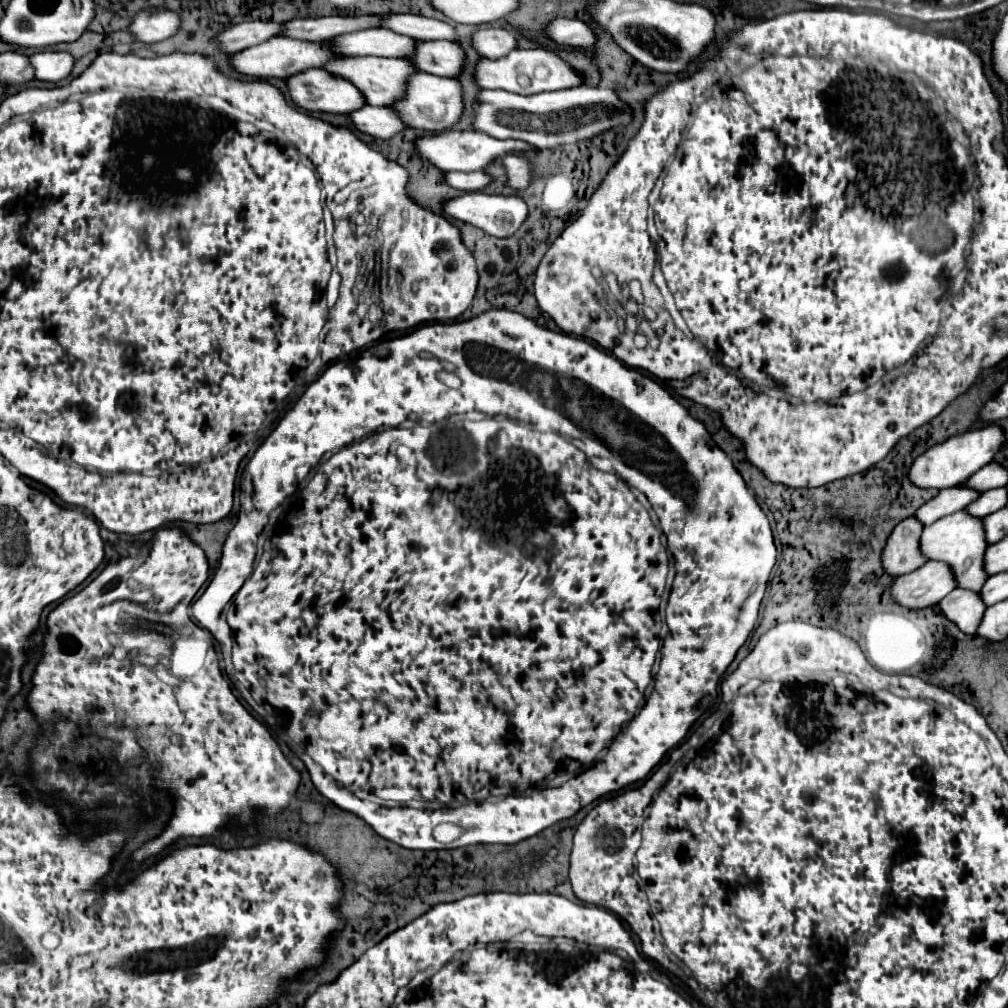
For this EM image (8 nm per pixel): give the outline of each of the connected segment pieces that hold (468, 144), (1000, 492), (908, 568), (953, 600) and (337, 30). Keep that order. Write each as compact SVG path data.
M444 130L440 134L428 134L428 136L420 136L414 140L414 148L416 154L422 162L428 162L432 166L436 166L438 170L444 172L476 172L476 170L484 170L484 166L488 166L490 162L494 162L496 158L508 154L508 152L522 152L522 150L532 150L530 144L524 144L520 140L498 140L492 138L488 134L482 132L474 132L474 130L466 130L466 132L458 132L458 130Z
M994 488L994 490L988 490L984 494L980 494L972 506L968 506L968 514L974 516L974 518L984 518L1000 508L1004 508L1004 502L1006 502L1006 490L1004 488Z
M906 518L900 522L886 540L882 550L882 568L890 576L900 576L916 570L926 558L920 558L920 534L922 524L916 518Z
M952 590L940 604L938 604L940 612L944 614L944 618L948 618L950 622L954 622L960 632L964 634L974 634L976 626L980 624L980 614L984 614L986 606L984 602L980 602L978 594L972 594L970 590Z
M326 16L326 18L296 18L282 24L280 36L320 42L352 30L378 28L374 16Z

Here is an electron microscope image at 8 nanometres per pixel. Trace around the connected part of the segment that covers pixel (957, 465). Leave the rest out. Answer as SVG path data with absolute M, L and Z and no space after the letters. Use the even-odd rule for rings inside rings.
M984 426L978 430L968 430L960 436L952 436L946 442L934 444L924 454L920 454L912 462L912 466L908 470L908 478L918 488L942 490L942 488L958 486L960 482L964 482L964 478L970 478L976 470L980 470L982 466L992 462L994 454L1000 450L1002 442L1004 442L1004 432L1000 426Z

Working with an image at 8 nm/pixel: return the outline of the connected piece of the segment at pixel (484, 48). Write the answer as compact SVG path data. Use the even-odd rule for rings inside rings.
M484 28L472 32L472 48L484 58L502 58L516 48L516 38L504 28Z

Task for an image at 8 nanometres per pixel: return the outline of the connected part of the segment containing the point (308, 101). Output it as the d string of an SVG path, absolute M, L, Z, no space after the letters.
M308 68L286 80L290 98L296 106L308 112L348 114L362 108L364 96L344 80L336 80L322 68Z

